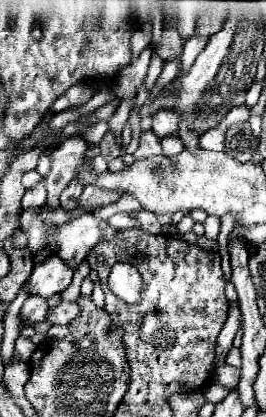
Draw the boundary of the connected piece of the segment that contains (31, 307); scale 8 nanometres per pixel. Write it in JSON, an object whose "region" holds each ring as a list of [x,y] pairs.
{"region":[[[28,297],[22,311],[20,311],[20,317],[28,323],[38,323],[38,321],[44,321],[46,319],[46,313],[48,313],[48,303],[46,299],[42,297]]]}

